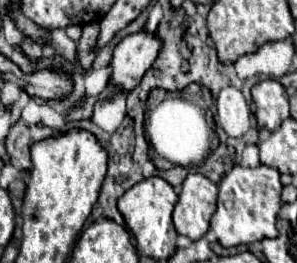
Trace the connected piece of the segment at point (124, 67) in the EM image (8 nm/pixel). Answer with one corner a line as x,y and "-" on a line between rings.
146,29
126,35
114,49
112,57
112,75
110,81
116,83
122,91
130,91
140,83
142,75
156,61
162,41
156,33
148,33

